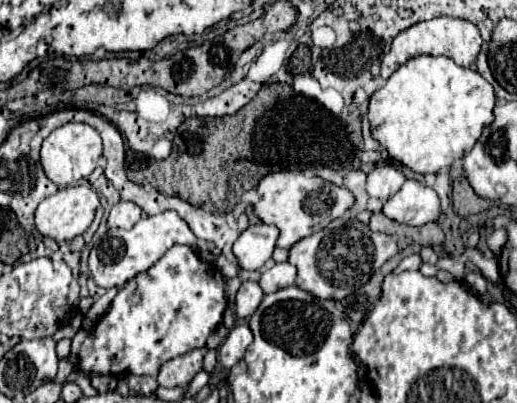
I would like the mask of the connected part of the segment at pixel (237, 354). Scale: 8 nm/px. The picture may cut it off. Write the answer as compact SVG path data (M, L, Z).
M243 321L243 323L237 323L231 333L227 335L223 347L219 347L219 353L217 353L217 361L225 367L225 369L231 369L237 361L241 361L241 357L245 355L247 347L251 345L253 341L253 333L249 329L249 325Z

